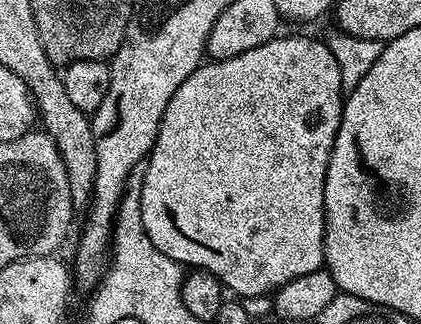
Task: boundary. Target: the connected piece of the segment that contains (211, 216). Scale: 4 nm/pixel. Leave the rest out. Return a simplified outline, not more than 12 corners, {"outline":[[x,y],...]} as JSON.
{"outline":[[322,38],[204,62],[142,168],[149,241],[239,297],[324,266]]}

